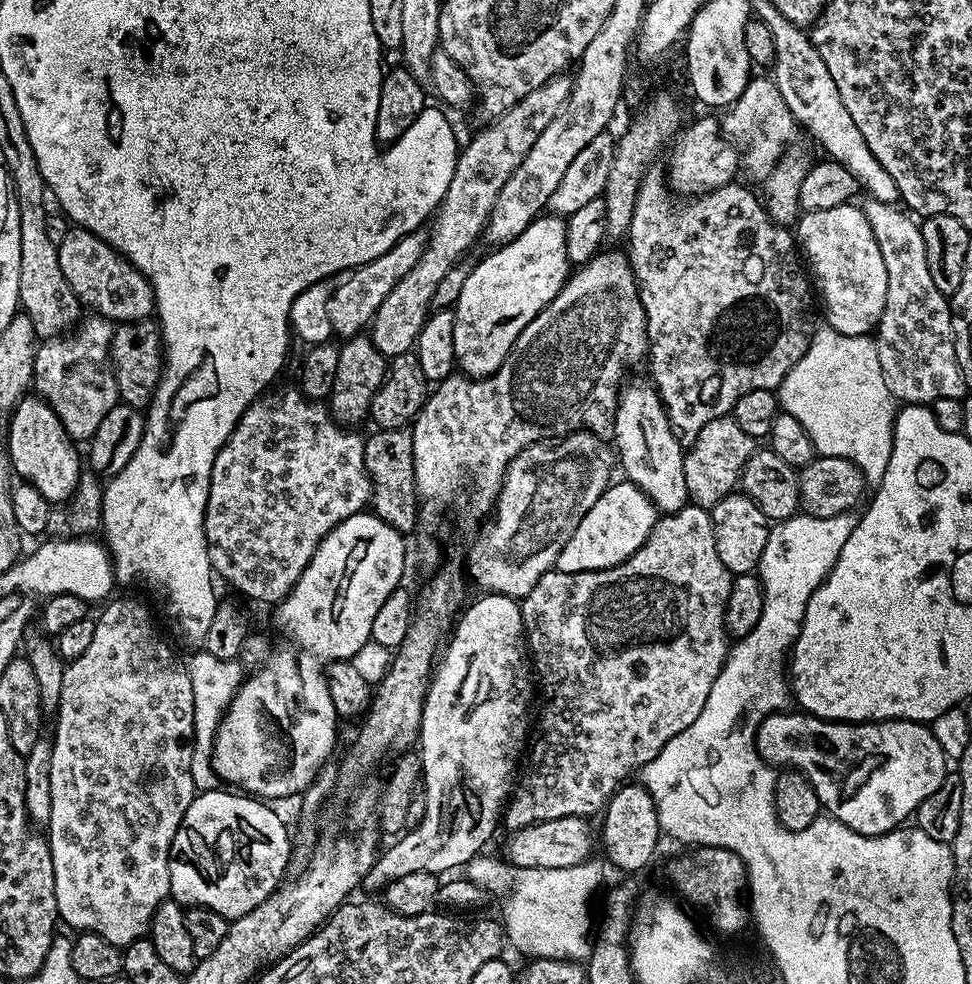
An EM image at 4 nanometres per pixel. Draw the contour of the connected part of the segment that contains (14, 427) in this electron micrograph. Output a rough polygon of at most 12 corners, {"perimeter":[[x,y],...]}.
{"perimeter":[[45,400],[12,409],[8,456],[53,506],[82,475],[77,445]]}

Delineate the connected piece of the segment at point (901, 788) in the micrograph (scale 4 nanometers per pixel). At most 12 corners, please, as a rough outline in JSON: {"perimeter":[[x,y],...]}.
{"perimeter":[[795,710],[756,728],[863,836],[905,823],[950,768],[928,724]]}

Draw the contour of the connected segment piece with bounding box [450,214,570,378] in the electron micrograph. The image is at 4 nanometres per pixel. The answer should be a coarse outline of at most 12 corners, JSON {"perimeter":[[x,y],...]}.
{"perimeter":[[565,217],[476,260],[454,305],[459,371],[493,376],[568,282]]}

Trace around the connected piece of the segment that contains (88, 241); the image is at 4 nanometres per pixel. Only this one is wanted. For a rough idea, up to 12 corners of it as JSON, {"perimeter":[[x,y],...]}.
{"perimeter":[[69,227],[58,263],[81,305],[116,324],[156,312],[152,281]]}

